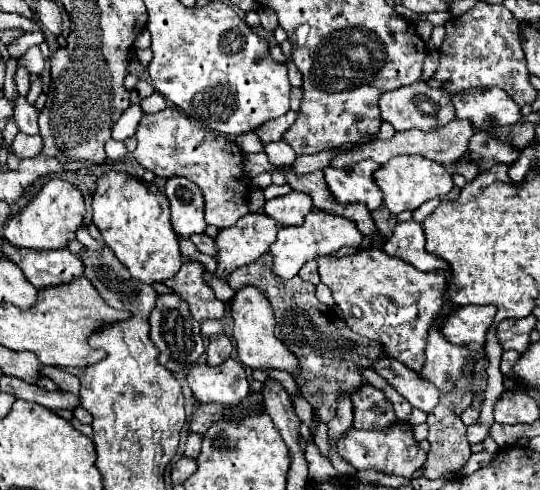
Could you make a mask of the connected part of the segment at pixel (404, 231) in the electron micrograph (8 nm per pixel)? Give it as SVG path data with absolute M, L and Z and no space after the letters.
M399 222L393 230L393 236L385 242L385 252L397 256L419 270L449 270L447 262L425 252L425 236L419 222Z

